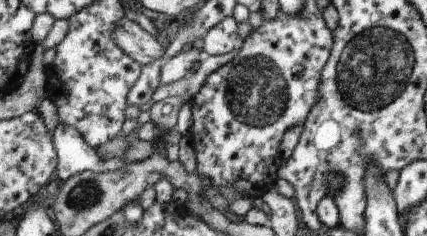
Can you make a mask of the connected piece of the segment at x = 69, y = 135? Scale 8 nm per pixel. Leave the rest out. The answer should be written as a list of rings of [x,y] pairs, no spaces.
[[[57,124],[53,134],[53,149],[57,154],[57,166],[53,176],[65,181],[81,172],[114,172],[123,170],[128,162],[120,158],[104,160],[97,156],[96,150],[89,148],[75,128]]]

